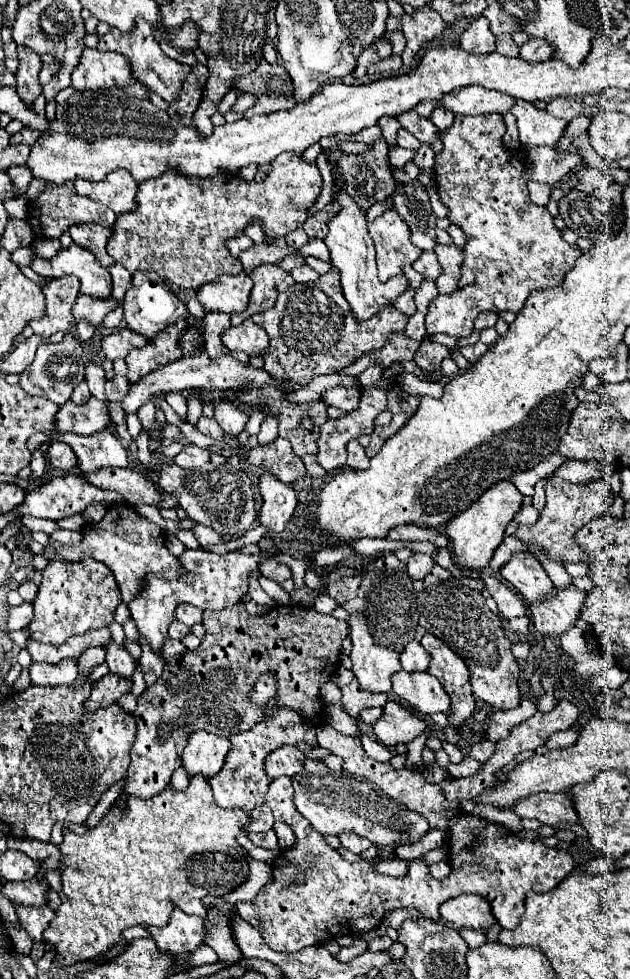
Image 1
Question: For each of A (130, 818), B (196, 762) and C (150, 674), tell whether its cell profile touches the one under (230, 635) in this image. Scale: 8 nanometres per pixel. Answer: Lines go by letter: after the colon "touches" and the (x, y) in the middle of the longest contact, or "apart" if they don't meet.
A: touches (139, 796)
B: touches (183, 749)
C: touches (159, 677)

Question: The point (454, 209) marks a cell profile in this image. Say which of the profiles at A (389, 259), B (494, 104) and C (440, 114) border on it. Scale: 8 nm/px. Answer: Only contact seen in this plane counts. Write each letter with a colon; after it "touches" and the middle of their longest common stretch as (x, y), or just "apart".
A: apart
B: touches (478, 114)
C: touches (450, 126)

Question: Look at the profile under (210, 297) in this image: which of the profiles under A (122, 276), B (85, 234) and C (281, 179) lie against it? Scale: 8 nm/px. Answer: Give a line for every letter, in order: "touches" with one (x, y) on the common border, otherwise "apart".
A: apart
B: apart
C: touches (217, 278)

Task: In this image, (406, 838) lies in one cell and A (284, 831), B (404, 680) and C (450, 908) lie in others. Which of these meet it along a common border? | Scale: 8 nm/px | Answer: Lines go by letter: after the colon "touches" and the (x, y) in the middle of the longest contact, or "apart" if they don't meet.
A: apart
B: apart
C: apart

